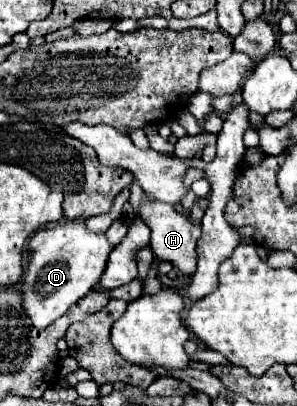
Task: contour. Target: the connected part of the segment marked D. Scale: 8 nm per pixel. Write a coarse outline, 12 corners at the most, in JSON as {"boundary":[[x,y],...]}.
{"boundary":[[86,221],[30,241],[24,309],[48,327],[82,299],[114,249]]}

